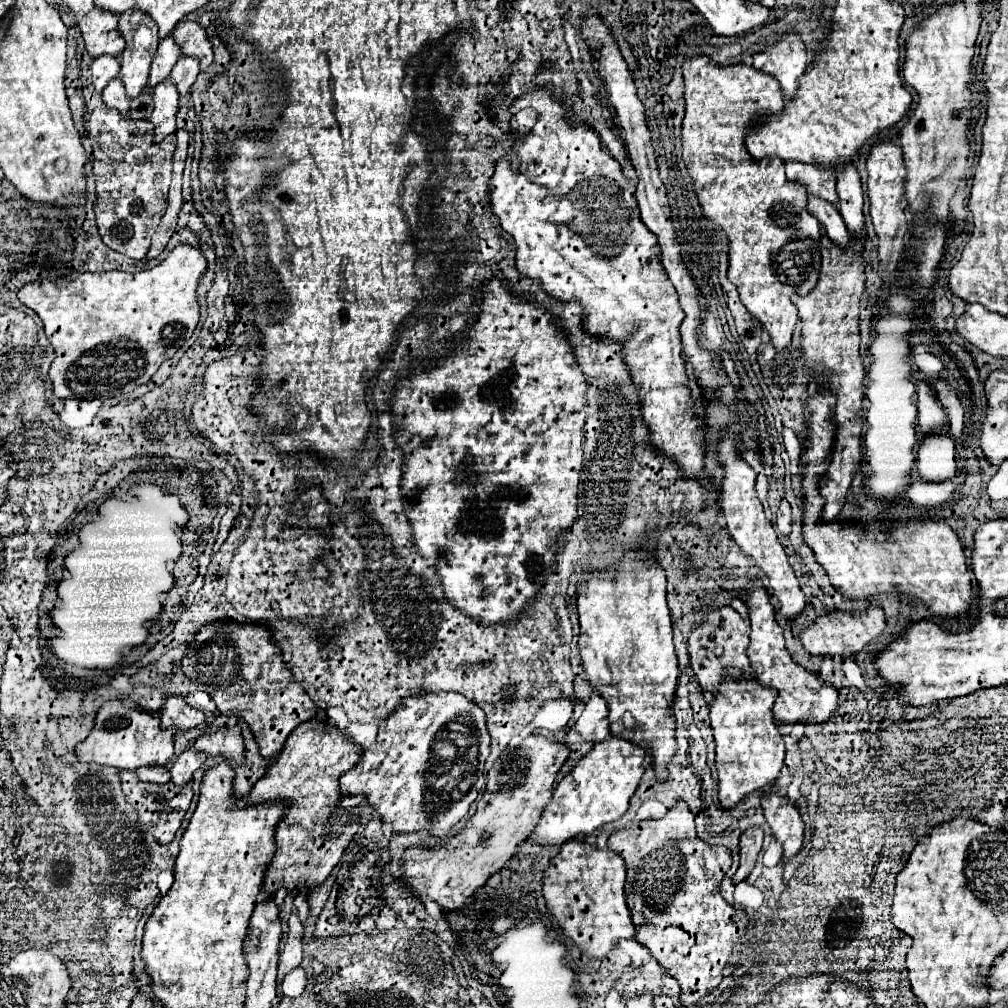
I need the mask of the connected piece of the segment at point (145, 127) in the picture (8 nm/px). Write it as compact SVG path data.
M98 106L86 122L92 140L92 174L96 180L94 216L104 244L132 260L142 260L166 210L176 136L154 142L154 124L122 118L118 110Z

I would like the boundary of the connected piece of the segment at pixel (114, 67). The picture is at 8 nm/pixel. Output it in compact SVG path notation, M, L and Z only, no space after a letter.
M98 56L98 58L94 58L90 70L92 70L92 80L94 80L96 92L102 92L106 88L106 84L118 76L120 60L116 56Z

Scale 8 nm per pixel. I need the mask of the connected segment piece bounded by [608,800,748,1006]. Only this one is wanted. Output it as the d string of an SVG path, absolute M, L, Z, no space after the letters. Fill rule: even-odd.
M678 800L664 818L642 820L632 828L614 832L608 838L608 848L618 852L626 862L624 892L636 928L636 940L642 938L642 946L678 980L680 1002L694 1006L720 984L734 944L744 936L748 926L746 914L720 895L720 882L730 868L730 850L726 846L706 844L696 836L694 816L684 800ZM670 906L674 906L674 910L666 922L662 912L668 912ZM650 926L656 926L662 936L652 936ZM662 926L668 930L666 936L660 930Z

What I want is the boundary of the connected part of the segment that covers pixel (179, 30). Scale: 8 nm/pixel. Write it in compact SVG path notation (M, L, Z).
M188 20L180 22L172 34L174 40L178 40L178 46L182 48L182 54L198 56L200 70L206 70L212 64L214 60L212 44L206 36L206 30L198 22L188 22Z

